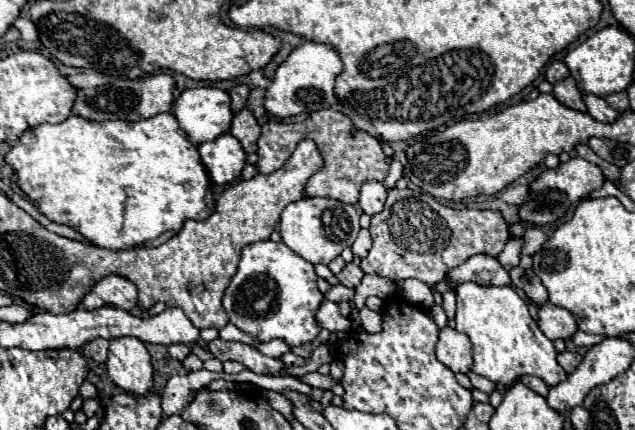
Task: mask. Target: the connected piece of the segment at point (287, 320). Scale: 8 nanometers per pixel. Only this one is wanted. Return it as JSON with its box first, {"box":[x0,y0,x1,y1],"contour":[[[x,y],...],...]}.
{"box":[222,241,324,347],"contour":[[[258,241],[242,249],[238,271],[224,291],[222,305],[230,323],[258,343],[284,339],[290,347],[298,347],[314,341],[322,329],[314,313],[324,301],[324,293],[316,281],[314,265],[288,249],[282,241]]]}

